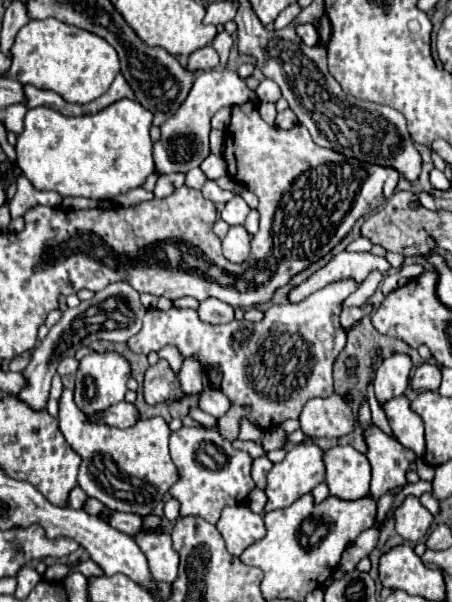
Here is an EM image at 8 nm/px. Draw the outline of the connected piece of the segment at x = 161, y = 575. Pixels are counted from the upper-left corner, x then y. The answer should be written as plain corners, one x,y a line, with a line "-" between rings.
147,514
141,520
143,528
133,536
133,540
145,554
153,580
171,584
177,578
179,566
179,554
173,550
171,534
163,530
161,516
157,514

